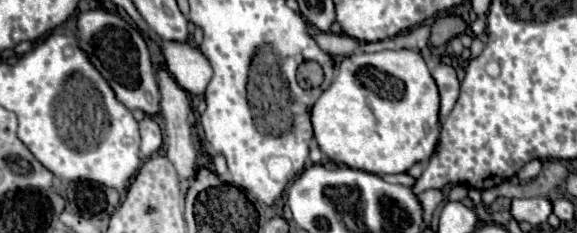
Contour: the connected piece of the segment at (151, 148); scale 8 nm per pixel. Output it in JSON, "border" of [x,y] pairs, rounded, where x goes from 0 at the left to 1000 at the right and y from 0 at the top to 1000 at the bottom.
{"border":[[[260,498],[246,506],[239,532],[243,532],[243,584],[246,584],[243,652],[246,652],[250,678],[260,678],[267,652],[274,652],[274,635],[277,635],[277,618],[281,618],[277,541],[274,541],[270,515],[260,506]]]}

